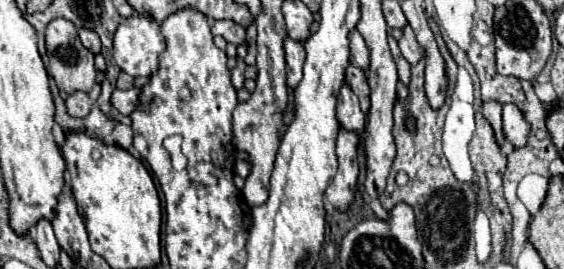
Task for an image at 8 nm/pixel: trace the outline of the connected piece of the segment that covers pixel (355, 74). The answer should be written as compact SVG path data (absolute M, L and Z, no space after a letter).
M348 65L346 69L346 85L358 95L360 99L360 107L364 113L368 113L370 107L370 89L366 83L366 73L354 65Z

